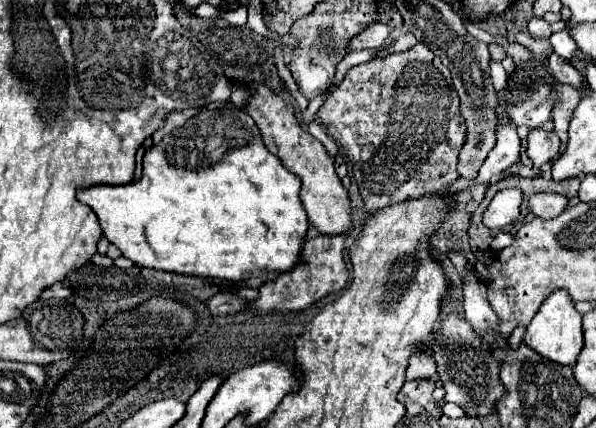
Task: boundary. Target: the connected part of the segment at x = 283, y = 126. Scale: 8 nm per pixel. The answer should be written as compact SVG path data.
M252 82L252 84L248 84L248 88L252 90L252 98L248 100L246 110L254 118L258 130L262 134L264 146L274 156L278 156L290 172L294 172L300 178L300 182L302 182L300 200L308 214L308 220L316 226L316 230L320 234L344 234L346 230L350 230L350 198L348 198L348 192L344 190L340 178L336 176L334 160L332 160L332 156L328 156L322 142L300 128L292 106L288 106L268 86Z

